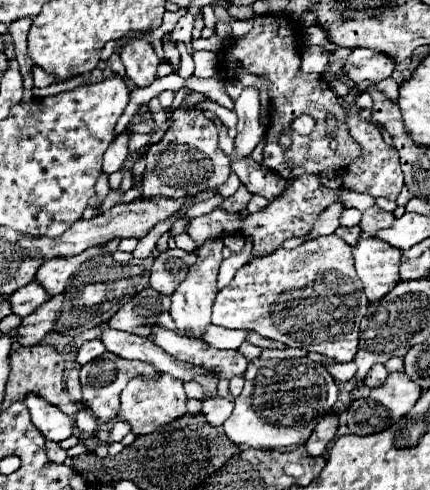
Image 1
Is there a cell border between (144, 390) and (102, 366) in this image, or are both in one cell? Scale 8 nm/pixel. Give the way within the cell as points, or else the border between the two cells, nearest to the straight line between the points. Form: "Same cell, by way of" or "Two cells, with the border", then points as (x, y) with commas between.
Two cells, with the border (117, 416), (120, 409), (120, 394), (129, 384), (129, 381), (140, 376), (152, 380), (152, 378), (157, 378), (160, 374)

